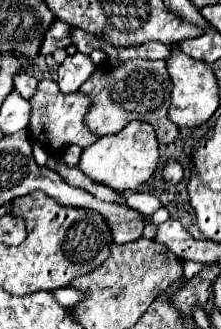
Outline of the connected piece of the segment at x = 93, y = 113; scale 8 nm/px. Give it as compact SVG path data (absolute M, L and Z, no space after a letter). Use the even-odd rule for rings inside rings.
M108 59L98 71L80 87L82 93L92 95L92 105L86 115L86 123L92 133L98 137L112 135L122 131L130 121L150 123L156 131L156 139L160 143L174 143L178 139L178 127L166 117L170 107L170 75L166 71L166 61L150 61L150 59Z

